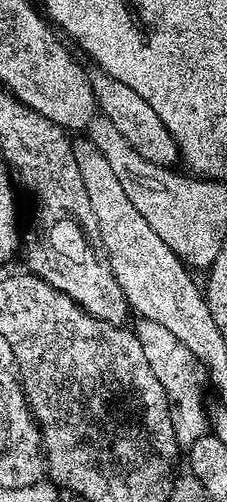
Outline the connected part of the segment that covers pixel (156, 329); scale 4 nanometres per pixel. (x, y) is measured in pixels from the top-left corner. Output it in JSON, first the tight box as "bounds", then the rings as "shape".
{"bounds":[134,317,210,447],"shape":[[[137,317],[135,321],[134,333],[142,344],[142,352],[146,352],[146,361],[150,364],[154,376],[158,376],[158,384],[162,384],[173,409],[172,423],[176,440],[181,447],[193,446],[210,430],[210,410],[208,406],[204,407],[203,388],[206,387],[206,371],[194,352],[190,352],[190,348],[186,348],[186,344],[180,342],[174,336],[174,332],[162,328],[162,324],[154,324],[154,320]]]}

